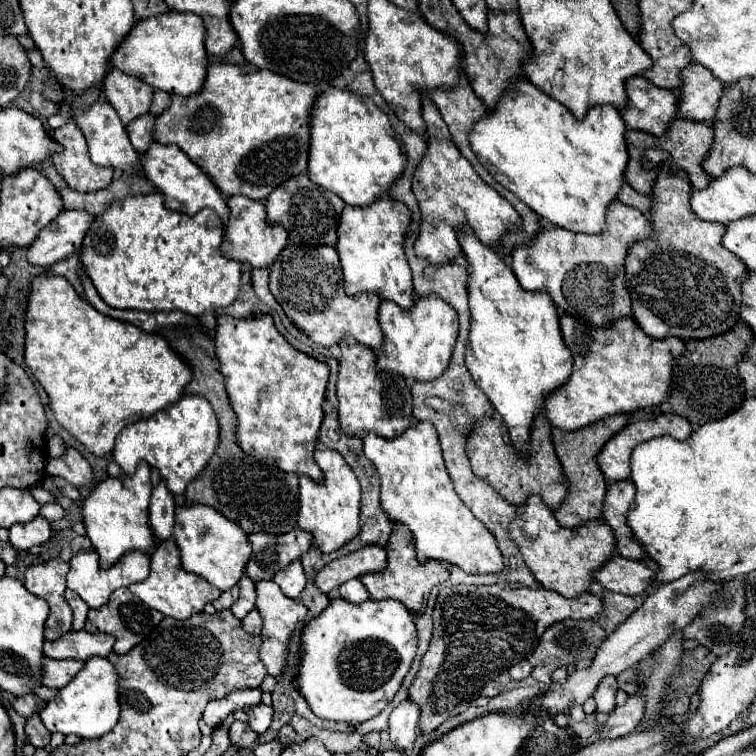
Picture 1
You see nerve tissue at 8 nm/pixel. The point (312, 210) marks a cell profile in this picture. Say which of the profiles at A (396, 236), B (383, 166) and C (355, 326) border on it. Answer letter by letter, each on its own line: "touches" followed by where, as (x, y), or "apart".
A: touches (338, 226)
B: touches (326, 188)
C: touches (312, 247)

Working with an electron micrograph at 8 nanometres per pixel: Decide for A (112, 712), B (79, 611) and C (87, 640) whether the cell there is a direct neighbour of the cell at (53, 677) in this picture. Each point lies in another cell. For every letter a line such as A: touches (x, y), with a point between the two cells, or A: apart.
A: touches (73, 676)
B: apart
C: touches (64, 658)

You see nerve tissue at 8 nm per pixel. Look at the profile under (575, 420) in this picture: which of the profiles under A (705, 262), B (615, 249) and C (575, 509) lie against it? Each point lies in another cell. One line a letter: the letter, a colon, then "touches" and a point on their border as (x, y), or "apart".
A: touches (653, 336)
B: touches (593, 326)
C: touches (589, 424)

